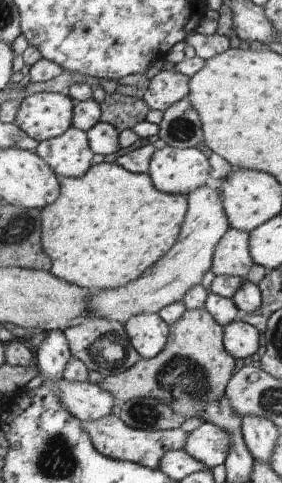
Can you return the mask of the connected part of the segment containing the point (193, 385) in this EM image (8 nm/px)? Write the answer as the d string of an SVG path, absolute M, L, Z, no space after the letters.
M205 308L184 311L180 320L172 323L169 329L168 343L156 357L141 358L126 371L104 376L97 386L110 391L120 404L136 398L152 398L170 405L174 413L185 419L200 417L204 403L224 396L237 360L224 348L223 328Z

